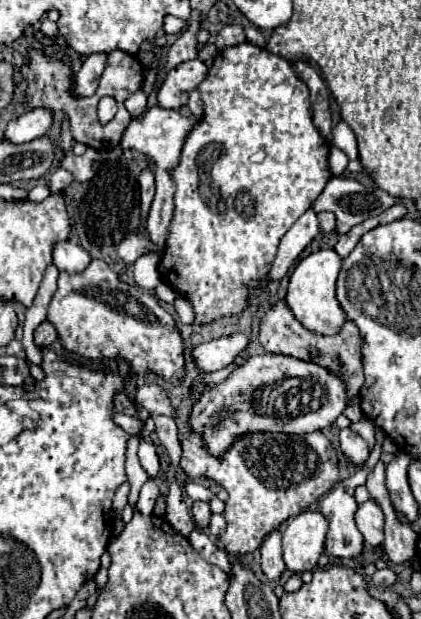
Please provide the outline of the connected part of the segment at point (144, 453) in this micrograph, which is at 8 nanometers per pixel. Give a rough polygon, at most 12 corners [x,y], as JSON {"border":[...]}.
{"border":[[141,440],[139,460],[149,478],[161,472],[155,446]]}

